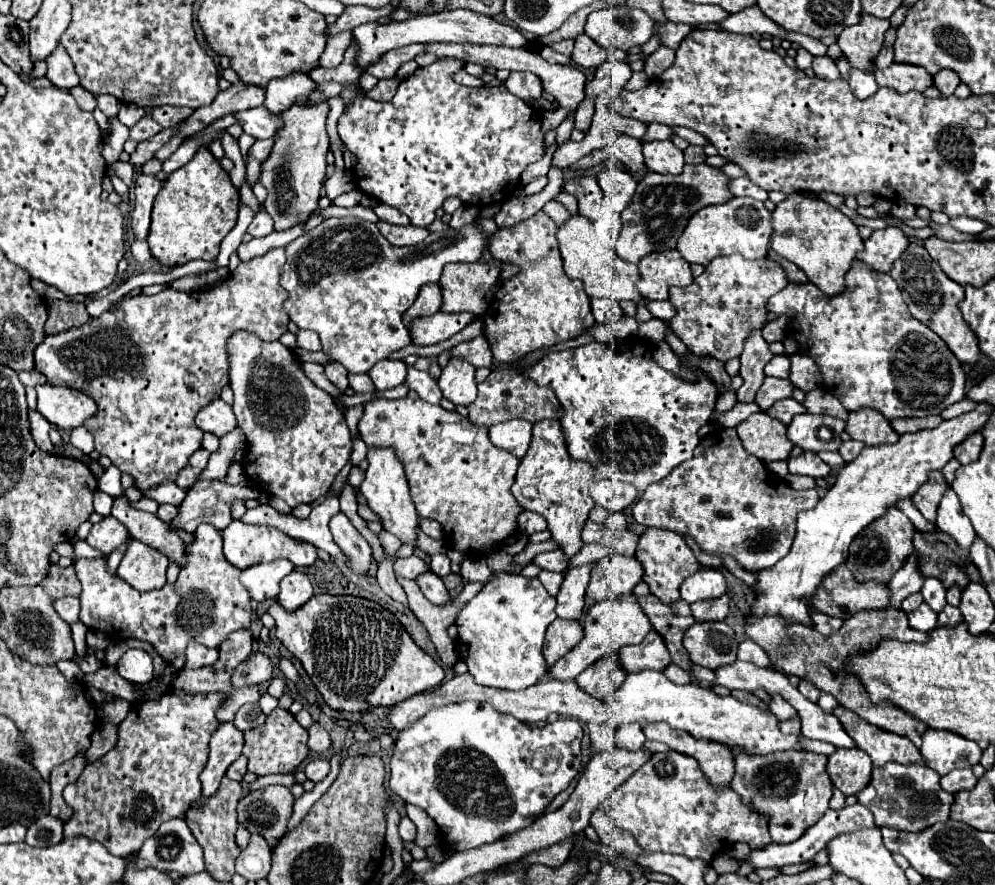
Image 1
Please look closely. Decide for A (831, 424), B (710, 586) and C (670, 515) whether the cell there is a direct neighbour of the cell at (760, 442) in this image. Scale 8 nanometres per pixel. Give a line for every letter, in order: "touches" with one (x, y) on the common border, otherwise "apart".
A: touches (788, 437)
B: apart
C: touches (745, 448)

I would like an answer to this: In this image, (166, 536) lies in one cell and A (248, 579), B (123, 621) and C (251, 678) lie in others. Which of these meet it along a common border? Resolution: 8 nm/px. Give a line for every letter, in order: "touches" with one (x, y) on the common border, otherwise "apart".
A: apart
B: touches (185, 555)
C: apart

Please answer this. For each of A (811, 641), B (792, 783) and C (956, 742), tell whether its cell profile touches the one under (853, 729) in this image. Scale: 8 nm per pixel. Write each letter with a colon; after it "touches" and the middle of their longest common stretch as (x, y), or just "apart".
A: touches (880, 727)
B: apart
C: touches (922, 756)

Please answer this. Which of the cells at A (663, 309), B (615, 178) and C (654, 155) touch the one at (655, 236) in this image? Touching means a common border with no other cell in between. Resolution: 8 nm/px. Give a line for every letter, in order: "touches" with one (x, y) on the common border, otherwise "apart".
A: apart
B: touches (631, 197)
C: touches (667, 173)

